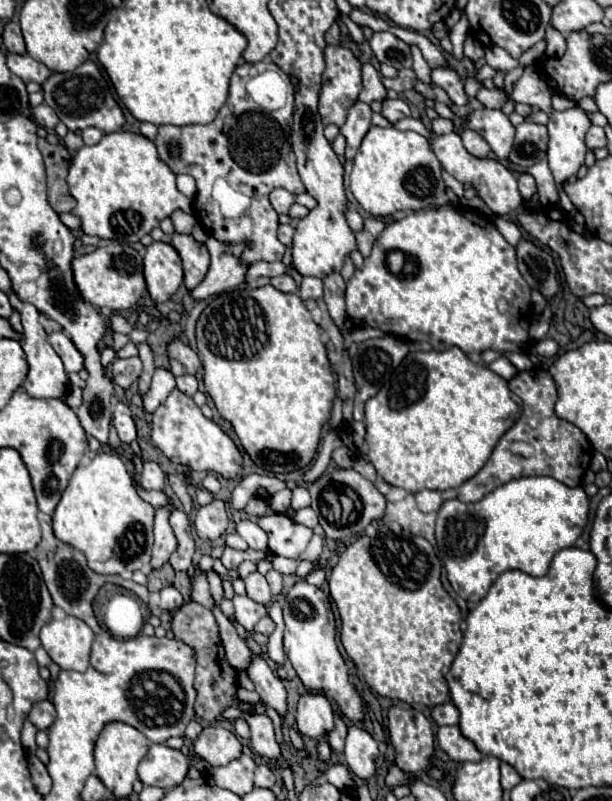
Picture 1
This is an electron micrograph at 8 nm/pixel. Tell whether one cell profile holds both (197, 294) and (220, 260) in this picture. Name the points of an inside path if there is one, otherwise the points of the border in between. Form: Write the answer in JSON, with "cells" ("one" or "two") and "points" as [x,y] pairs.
{"cells":"one","points":[[211,278]]}

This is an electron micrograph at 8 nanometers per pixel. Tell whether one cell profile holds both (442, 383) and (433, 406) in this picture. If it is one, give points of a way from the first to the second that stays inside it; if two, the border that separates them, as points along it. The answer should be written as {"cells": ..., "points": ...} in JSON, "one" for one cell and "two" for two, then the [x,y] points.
{"cells":"one","points":[[438,394]]}

